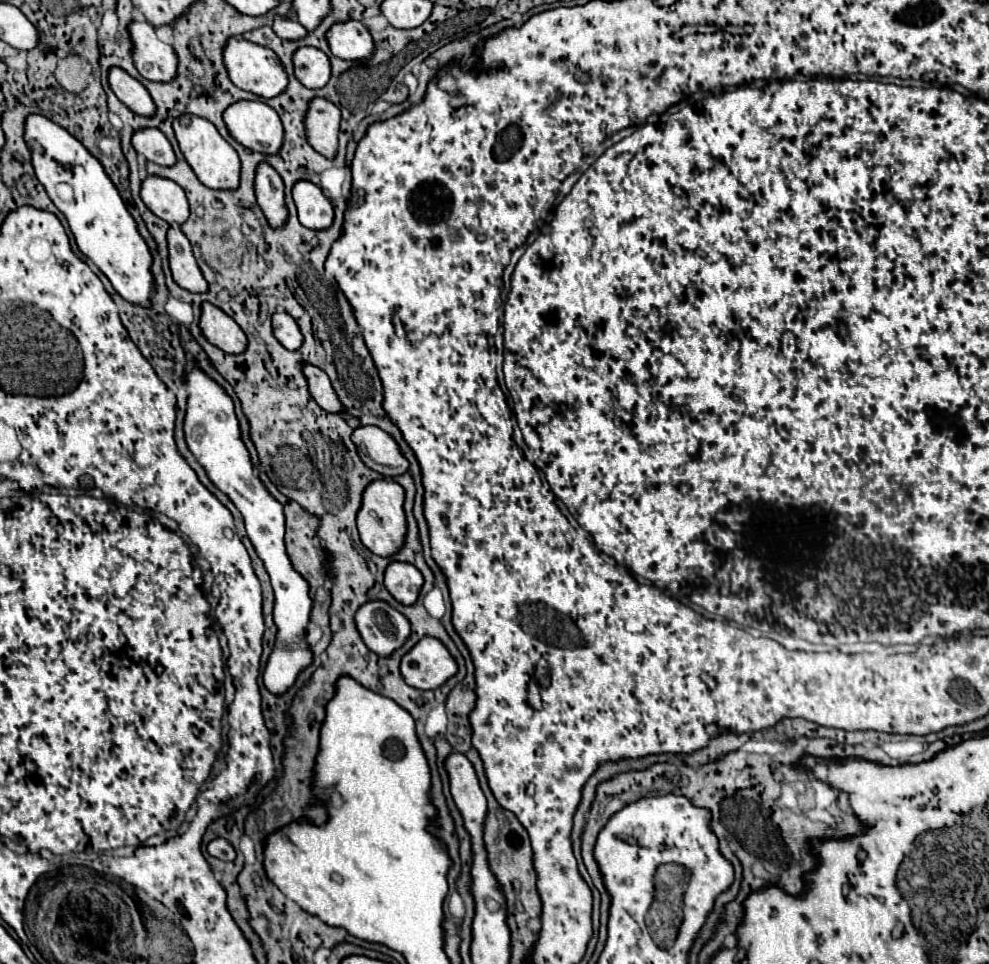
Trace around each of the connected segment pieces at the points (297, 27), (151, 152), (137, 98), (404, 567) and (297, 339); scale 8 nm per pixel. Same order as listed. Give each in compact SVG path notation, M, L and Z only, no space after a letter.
M275 17L273 31L275 31L281 39L287 39L287 41L299 41L299 39L307 37L307 29L305 29L299 21L295 21L295 19Z
M141 129L133 135L133 147L139 155L147 157L147 161L153 161L157 165L173 167L177 163L175 151L169 143L169 139L159 129Z
M113 67L109 69L109 83L113 93L119 97L119 101L123 101L133 113L143 117L153 117L155 103L149 91L137 79L127 75L123 69Z
M393 561L385 571L385 587L403 605L413 605L423 587L423 575L411 563Z
M289 313L273 315L273 335L289 351L295 351L303 345L303 333L301 333L297 321Z

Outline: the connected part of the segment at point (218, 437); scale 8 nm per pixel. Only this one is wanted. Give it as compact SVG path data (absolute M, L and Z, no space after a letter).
M195 359L189 361L189 369L185 373L185 387L189 389L187 397L187 413L185 413L185 441L189 445L189 451L197 459L197 463L205 469L209 481L221 489L233 505L241 511L245 519L247 537L253 543L259 559L263 561L269 577L271 587L275 591L275 607L273 607L273 621L277 627L275 635L275 647L269 655L263 681L265 687L273 695L287 693L299 673L307 669L313 661L313 651L307 643L307 623L313 609L313 599L309 595L309 583L297 569L293 569L291 559L287 555L285 547L285 515L283 505L265 489L259 475L253 471L253 463L249 457L249 451L243 443L239 421L235 415L233 399L225 393L221 385L217 385L197 363Z

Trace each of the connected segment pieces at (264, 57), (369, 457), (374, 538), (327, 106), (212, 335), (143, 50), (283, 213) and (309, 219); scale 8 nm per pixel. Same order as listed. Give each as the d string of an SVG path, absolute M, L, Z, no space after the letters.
M233 37L229 39L227 47L225 47L225 53L223 53L223 61L225 61L225 67L229 71L229 77L231 81L239 87L239 89L245 89L245 91L251 91L263 99L271 99L271 97L277 97L281 93L285 93L287 85L289 85L289 77L287 77L287 71L281 63L281 59L267 47L261 47L261 45L255 45L255 43L249 43L241 37Z
M357 427L353 443L357 445L361 461L385 477L399 477L409 471L407 457L401 453L397 441L383 429Z
M389 479L373 481L363 493L363 505L357 515L357 527L361 535L361 543L381 557L391 557L401 551L407 535L407 521L405 521L405 489Z
M313 99L305 117L307 139L311 147L327 159L335 159L339 147L339 123L341 111L327 99Z
M203 303L199 327L205 333L205 337L225 353L239 355L247 349L247 337L243 329L229 315L225 315L219 307L211 303Z
M133 21L129 25L135 49L133 61L137 71L149 79L159 83L169 83L177 77L177 53L171 45L157 39L153 25L147 21Z
M261 163L257 167L255 193L257 193L257 203L263 215L267 217L269 225L273 229L279 229L281 225L285 225L289 217L289 211L285 209L285 185L279 173L267 163Z
M309 181L295 183L293 199L295 199L297 211L299 211L299 221L303 227L321 231L321 229L329 229L329 225L333 225L333 217L335 217L333 205L317 185L313 185Z

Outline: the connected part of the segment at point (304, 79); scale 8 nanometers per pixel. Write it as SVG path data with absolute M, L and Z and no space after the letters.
M315 47L297 49L295 57L295 77L309 89L321 89L329 83L331 61L329 57Z

